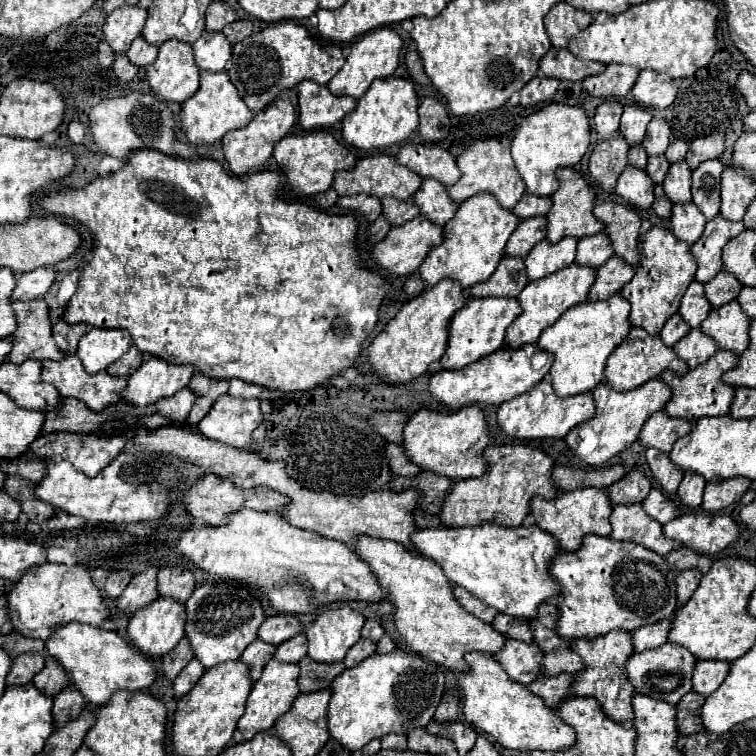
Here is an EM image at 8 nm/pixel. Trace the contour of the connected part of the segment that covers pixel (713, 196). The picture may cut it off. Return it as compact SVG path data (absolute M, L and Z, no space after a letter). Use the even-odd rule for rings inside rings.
M706 161L692 171L692 201L710 221L720 211L720 175L724 165L716 161Z

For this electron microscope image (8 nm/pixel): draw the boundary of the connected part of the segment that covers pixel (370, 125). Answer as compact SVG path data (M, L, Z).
M386 77L376 79L368 91L360 97L358 107L346 115L342 121L342 137L348 145L368 151L368 153L380 153L386 147L394 143L402 143L408 139L412 131L418 127L418 97L414 91L414 83L406 81L402 77Z

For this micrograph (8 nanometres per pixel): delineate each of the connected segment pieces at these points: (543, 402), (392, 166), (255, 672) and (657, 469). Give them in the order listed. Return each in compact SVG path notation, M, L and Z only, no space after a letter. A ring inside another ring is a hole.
M542 379L530 391L498 405L496 425L504 435L510 435L516 439L546 439L546 437L560 439L578 423L592 419L592 415L594 415L594 399L590 393L580 393L580 395L560 399L554 395L550 381Z
M370 155L370 157L360 159L352 171L340 171L340 173L336 173L332 187L336 189L338 195L366 193L366 195L374 195L378 199L382 199L386 195L396 197L396 199L408 199L420 187L420 183L422 183L422 177L416 175L416 173L412 173L404 165L398 165L394 157L388 157L388 155Z
M256 639L254 643L250 643L250 647L246 647L246 651L240 655L240 661L248 665L250 671L250 679L256 681L260 677L262 667L272 659L276 647L270 643L264 643L260 639Z
M648 449L646 461L648 461L648 467L652 471L652 477L660 483L660 487L668 495L674 495L682 477L684 477L684 473L676 465L672 465L672 461L668 459L666 453L662 453L658 449Z

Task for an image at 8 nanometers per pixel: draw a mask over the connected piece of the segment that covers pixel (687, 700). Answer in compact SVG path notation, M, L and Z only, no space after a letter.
M694 691L686 693L678 705L676 705L676 723L680 735L688 735L688 733L702 732L702 723L698 719L700 707L704 703L704 697L696 695Z

